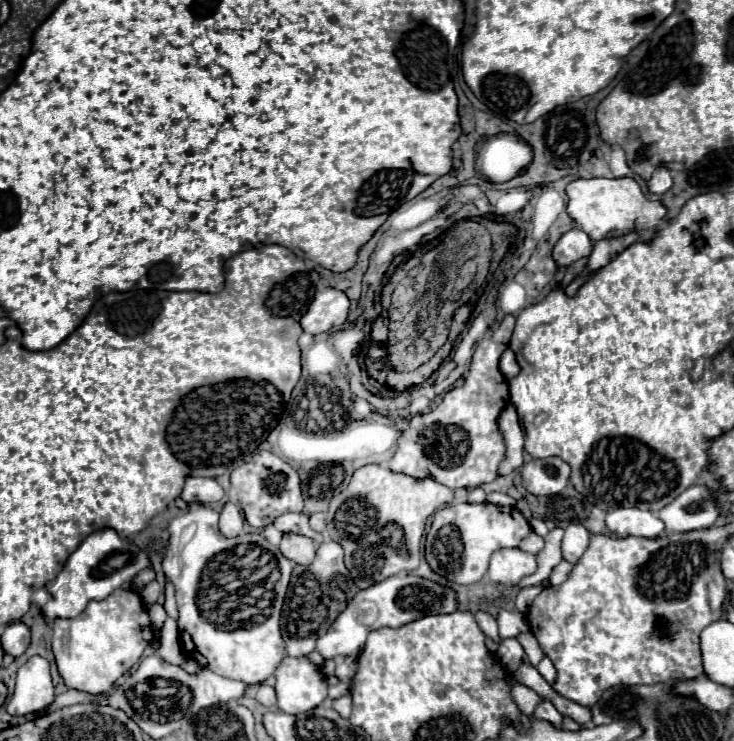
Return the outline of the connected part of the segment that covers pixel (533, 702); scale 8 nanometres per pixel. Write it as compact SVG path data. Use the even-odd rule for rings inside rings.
M513 679L511 683L515 683L515 687L513 687L513 695L515 695L515 703L517 703L517 707L525 707L527 713L533 713L535 707L537 707L543 699L541 699L535 691L531 691L529 687L517 683L515 679Z

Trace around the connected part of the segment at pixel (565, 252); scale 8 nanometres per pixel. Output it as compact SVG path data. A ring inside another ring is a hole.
M575 227L575 229L567 231L559 239L559 243L553 249L553 259L555 259L555 263L559 267L571 267L579 259L589 257L591 255L591 249L593 249L593 243L587 237L587 233Z

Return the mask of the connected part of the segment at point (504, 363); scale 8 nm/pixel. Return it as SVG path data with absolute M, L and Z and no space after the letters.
M507 349L507 351L501 355L499 369L501 369L501 373L503 373L505 377L515 377L515 375L521 371L521 367L517 365L517 361L515 361L515 357L513 357L513 351L511 351L511 349Z

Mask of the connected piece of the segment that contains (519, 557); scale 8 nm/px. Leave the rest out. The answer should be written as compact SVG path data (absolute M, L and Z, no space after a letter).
M503 549L495 551L489 563L489 579L501 585L517 585L523 577L537 571L537 559L531 553L521 549Z

